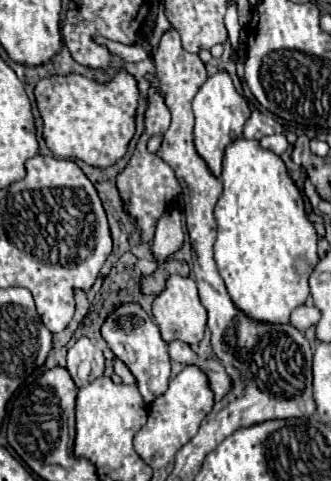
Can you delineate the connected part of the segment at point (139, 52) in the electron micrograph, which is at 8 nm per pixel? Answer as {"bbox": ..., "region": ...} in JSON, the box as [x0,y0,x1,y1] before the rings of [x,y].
{"bbox":[94,36,148,62],"region":[[[94,36],[94,42],[100,44],[100,46],[106,46],[112,54],[120,54],[126,62],[140,62],[140,60],[146,60],[148,54],[144,52],[142,46],[138,44],[132,44],[132,46],[126,46],[126,44],[120,44],[120,42],[112,42],[108,38],[102,38],[102,36]]]}

